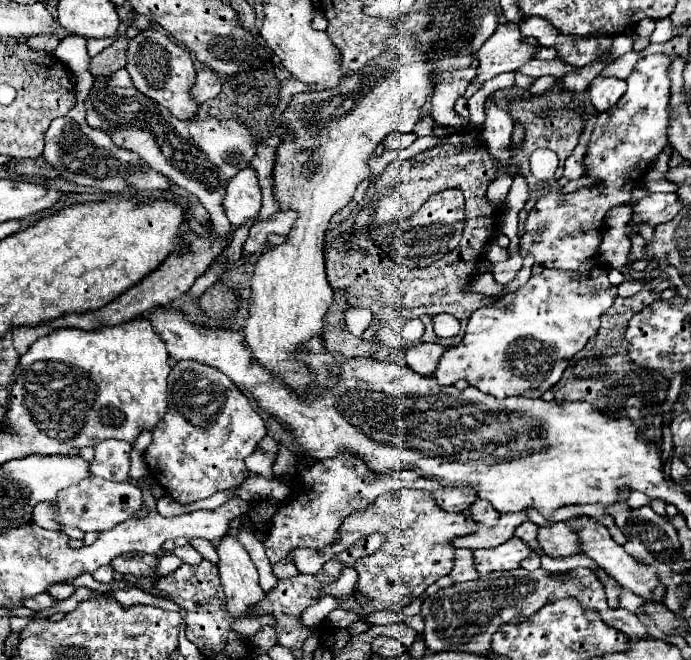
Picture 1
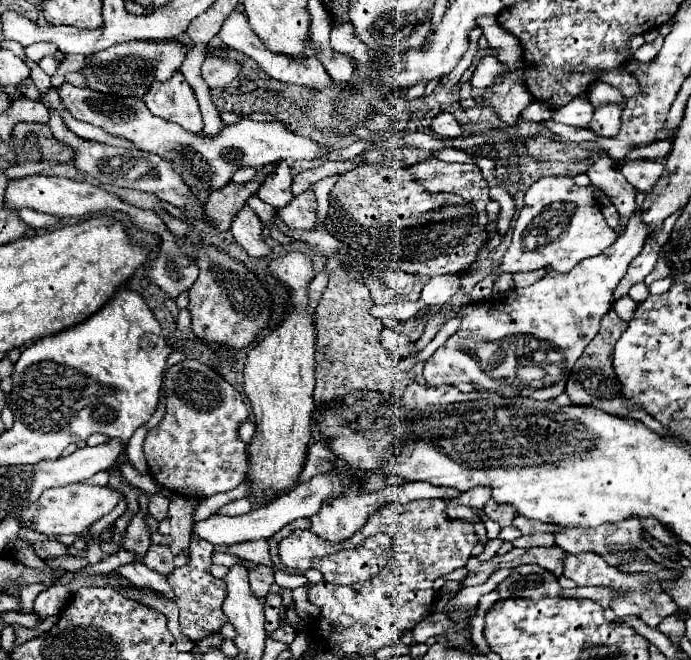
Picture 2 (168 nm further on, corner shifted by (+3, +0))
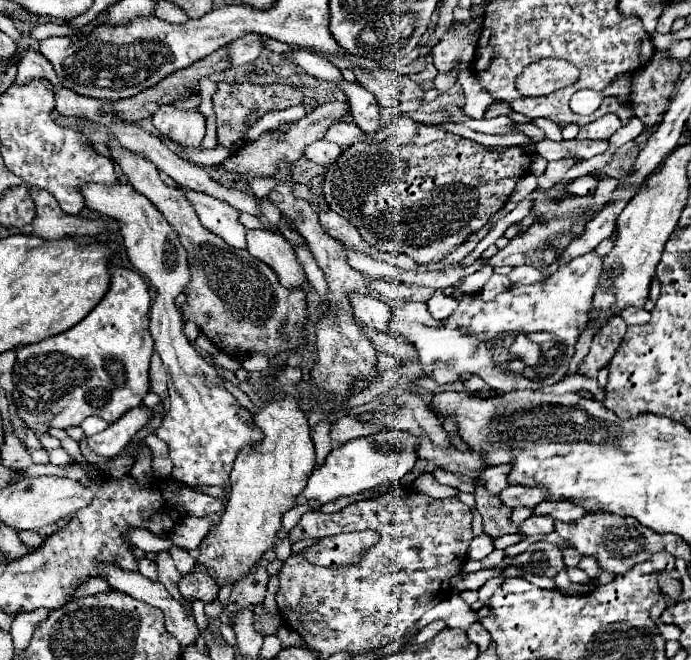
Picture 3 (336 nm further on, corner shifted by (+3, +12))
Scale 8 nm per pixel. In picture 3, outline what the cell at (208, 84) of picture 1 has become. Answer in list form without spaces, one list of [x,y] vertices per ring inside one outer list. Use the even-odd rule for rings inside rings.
[[[248,34],[240,40],[234,40],[230,44],[230,60],[232,64],[246,64],[246,62],[254,62],[260,52],[264,48],[264,42],[262,42],[262,36],[258,34]]]

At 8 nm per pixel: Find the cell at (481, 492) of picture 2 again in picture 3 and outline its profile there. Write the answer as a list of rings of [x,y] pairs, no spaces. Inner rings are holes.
[[[500,464],[500,466],[490,466],[484,472],[484,486],[490,494],[500,494],[502,488],[510,486],[508,484],[508,474],[510,474],[510,466],[508,464]]]

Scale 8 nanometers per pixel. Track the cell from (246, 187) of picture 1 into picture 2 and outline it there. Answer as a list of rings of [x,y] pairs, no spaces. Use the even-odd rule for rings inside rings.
[[[244,204],[244,208],[240,208],[240,212],[234,216],[232,228],[230,228],[236,242],[240,246],[244,246],[244,250],[250,256],[258,256],[258,258],[262,258],[270,252],[270,248],[262,240],[262,230],[264,230],[264,226],[262,226],[258,214],[248,204]]]

